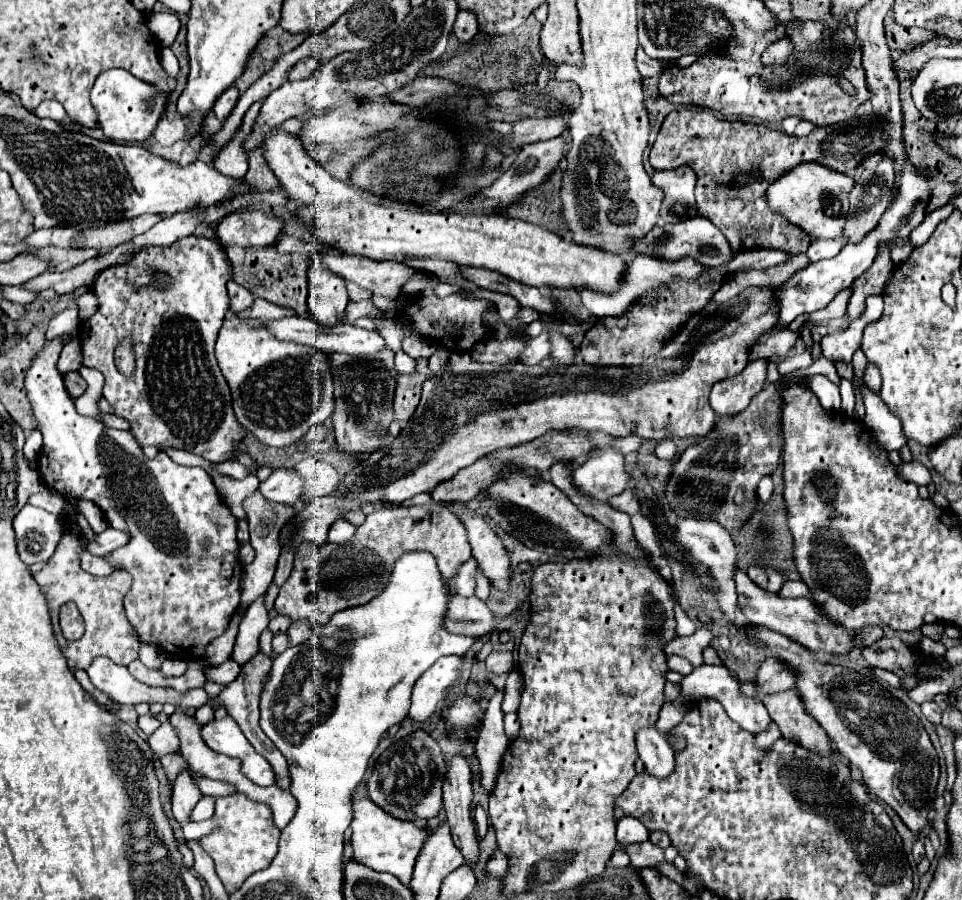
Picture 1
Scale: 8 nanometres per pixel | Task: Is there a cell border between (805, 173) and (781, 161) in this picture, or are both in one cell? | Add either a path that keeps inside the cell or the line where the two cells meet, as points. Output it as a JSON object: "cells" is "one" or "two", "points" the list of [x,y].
{"cells":"two","points":[[770,187],[772,182],[785,176],[785,173],[790,172],[790,170],[793,170],[800,164],[818,163],[833,170]]}

